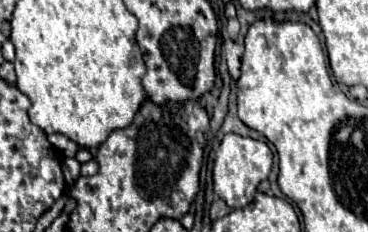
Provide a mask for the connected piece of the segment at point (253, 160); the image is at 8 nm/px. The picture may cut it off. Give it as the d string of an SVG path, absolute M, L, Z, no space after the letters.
M236 133L224 135L218 151L216 151L216 161L212 169L212 179L214 179L214 193L224 199L224 203L230 209L242 209L252 203L256 187L260 181L268 179L270 169L272 169L272 151L264 141L254 141L250 137L242 137Z

